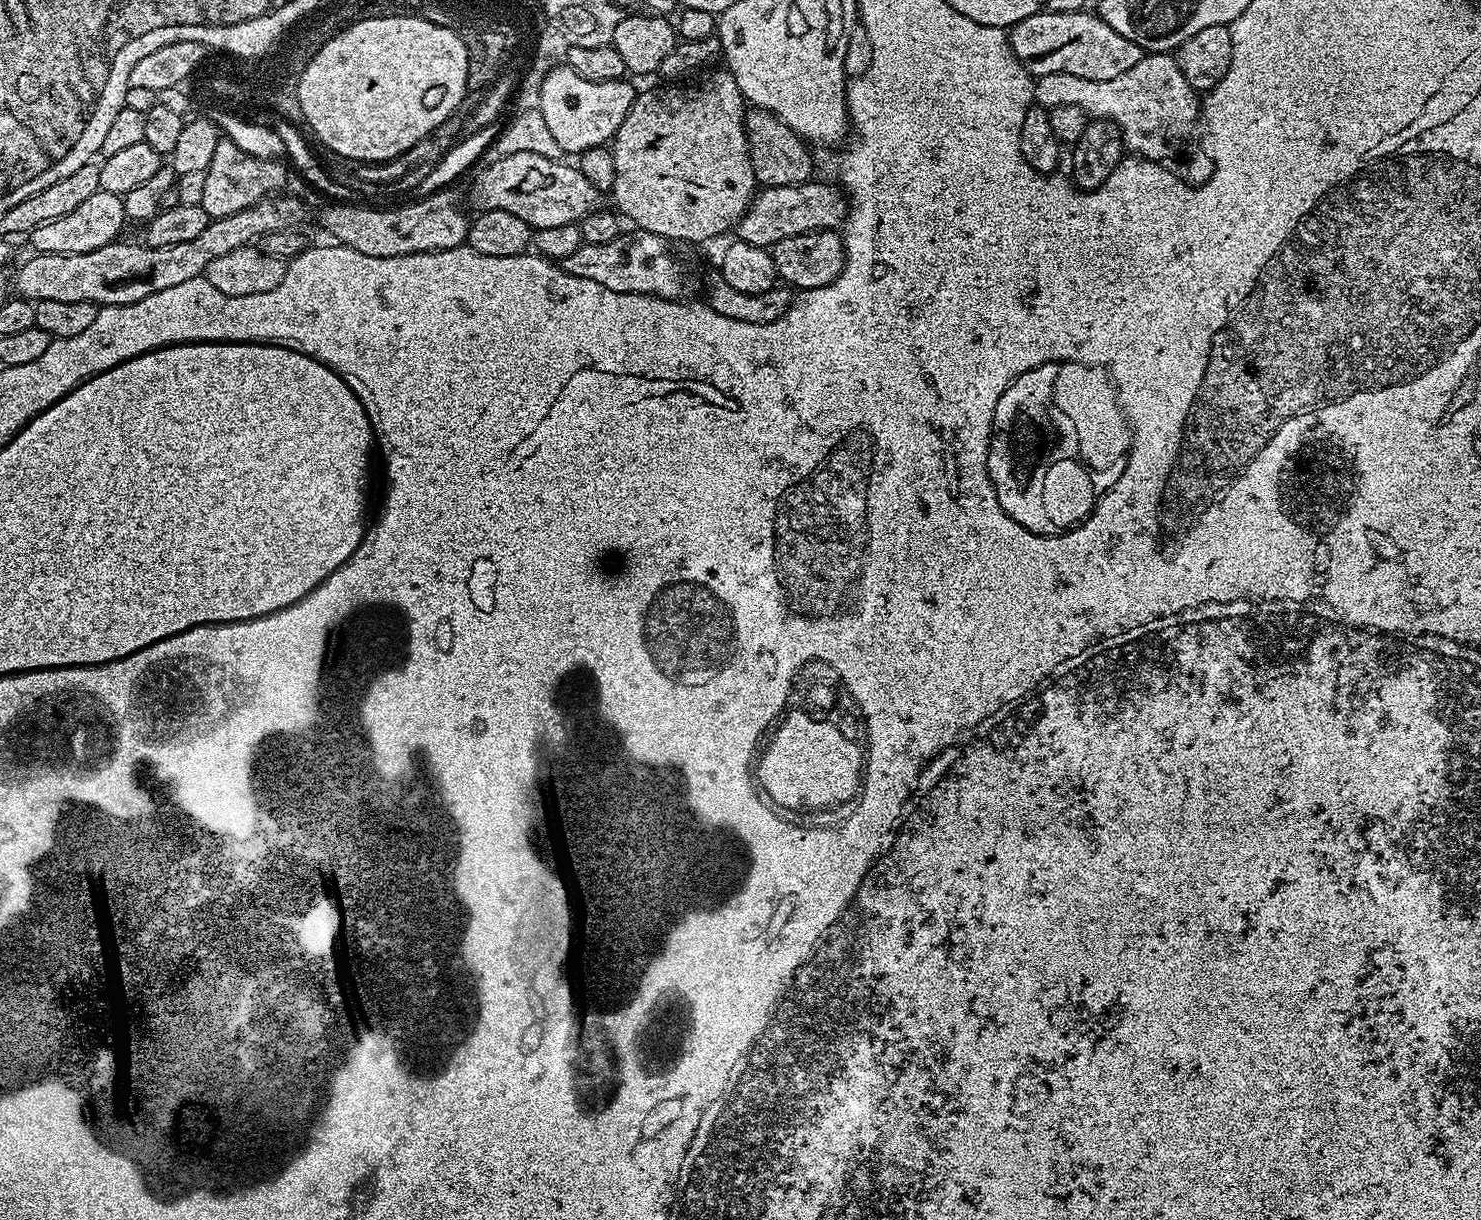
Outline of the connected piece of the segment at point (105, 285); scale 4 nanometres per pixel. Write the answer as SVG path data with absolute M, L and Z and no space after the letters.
M288 194L265 198L253 208L226 218L209 219L206 230L202 230L198 238L174 246L113 242L86 254L29 255L29 260L17 270L16 277L11 277L11 291L19 299L33 302L90 302L97 306L142 302L142 298L150 298L150 294L158 294L158 290L167 290L181 282L190 282L190 278L203 276L214 258L222 258L222 254L230 254L230 250L251 245L261 236L278 230L299 229L304 220L304 204L296 196L284 195Z

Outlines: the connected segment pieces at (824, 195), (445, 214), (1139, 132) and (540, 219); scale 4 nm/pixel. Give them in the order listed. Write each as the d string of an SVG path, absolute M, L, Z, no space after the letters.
M816 183L761 187L752 197L750 206L736 225L735 235L742 242L750 242L750 246L771 249L772 245L787 236L839 229L848 214L849 201L835 183L834 185Z
M441 190L434 192L432 195L417 199L417 204L414 205L413 208L384 208L381 212L379 212L376 208L362 208L366 206L361 206L356 202L328 202L328 205L326 205L320 212L320 224L326 231L329 232L330 235L332 235L329 237L334 238L335 243L358 250L358 254L370 254L371 256L405 256L411 252L439 252L442 249L454 249L461 247L461 245L467 241L468 226L470 222L467 215L464 216L458 209L452 208L452 203L454 203L455 200L456 196L452 193L452 190Z
M1144 54L1139 62L1130 66L1126 74L1118 74L1118 78L1105 80L1087 80L1078 78L1078 74L1046 74L1035 77L1034 100L1039 107L1047 110L1054 106L1078 106L1089 117L1098 120L1108 120L1120 129L1120 136L1124 139L1124 147L1129 153L1145 160L1157 162L1171 162L1176 164L1196 164L1200 160L1200 148L1194 141L1188 140L1188 132L1192 132L1202 120L1202 100L1195 88L1186 82L1180 67L1176 65L1175 55L1172 54Z
M519 152L509 156L501 156L491 161L489 168L484 168L476 176L472 184L473 209L483 210L493 208L494 210L506 210L517 218L522 218L532 229L545 228L546 226L566 226L567 224L579 224L585 216L597 211L601 193L597 192L590 182L580 173L579 167L564 164L563 159L551 160L542 158L542 154L533 152Z

